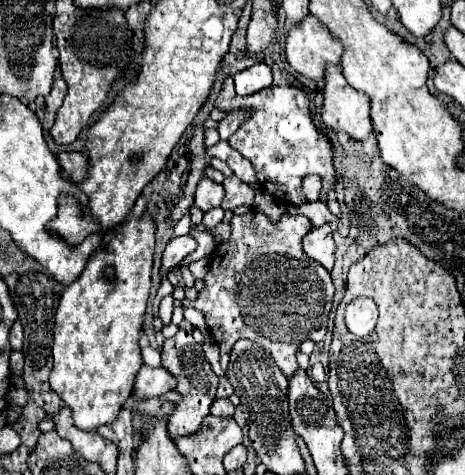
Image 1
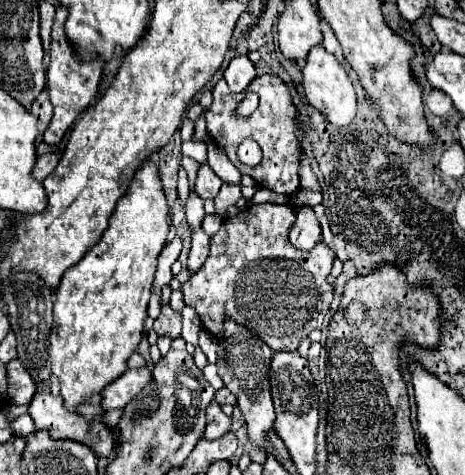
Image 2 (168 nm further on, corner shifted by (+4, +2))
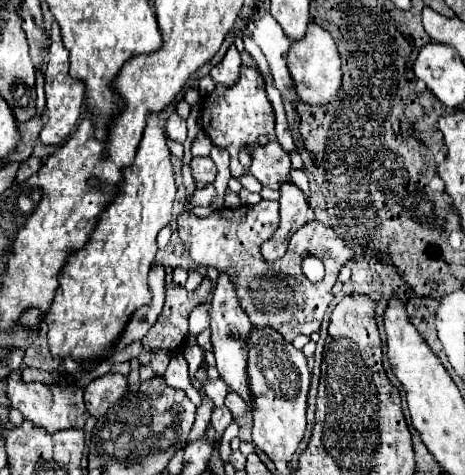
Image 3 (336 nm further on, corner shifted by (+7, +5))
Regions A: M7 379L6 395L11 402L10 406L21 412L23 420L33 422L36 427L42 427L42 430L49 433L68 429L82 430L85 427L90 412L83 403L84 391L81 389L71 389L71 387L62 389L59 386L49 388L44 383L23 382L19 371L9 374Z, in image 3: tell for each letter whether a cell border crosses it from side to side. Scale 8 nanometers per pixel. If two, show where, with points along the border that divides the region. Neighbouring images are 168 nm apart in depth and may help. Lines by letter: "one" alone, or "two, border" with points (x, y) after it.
A: one

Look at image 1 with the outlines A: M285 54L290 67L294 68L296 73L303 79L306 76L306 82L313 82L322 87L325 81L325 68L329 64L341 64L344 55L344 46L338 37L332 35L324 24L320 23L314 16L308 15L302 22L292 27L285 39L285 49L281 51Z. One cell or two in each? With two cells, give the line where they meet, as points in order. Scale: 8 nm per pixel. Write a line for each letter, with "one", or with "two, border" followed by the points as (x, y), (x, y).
A: one

